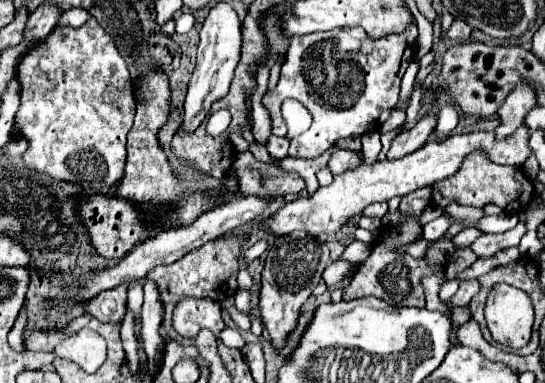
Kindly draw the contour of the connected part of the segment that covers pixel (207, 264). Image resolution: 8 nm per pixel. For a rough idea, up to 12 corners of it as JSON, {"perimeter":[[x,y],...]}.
{"perimeter":[[215,239],[171,265],[155,267],[171,327],[181,297],[229,297],[237,289],[241,239]]}

